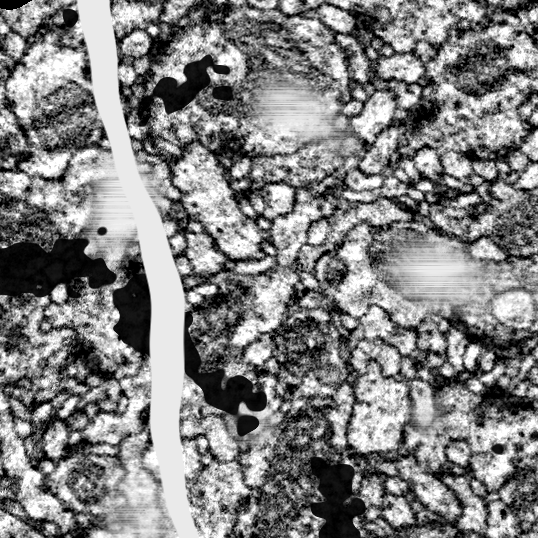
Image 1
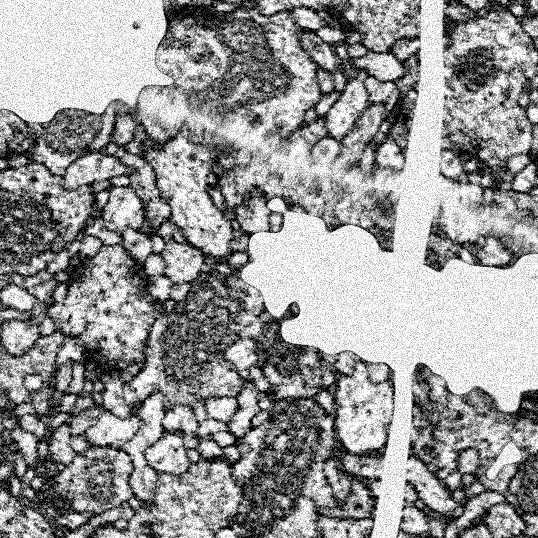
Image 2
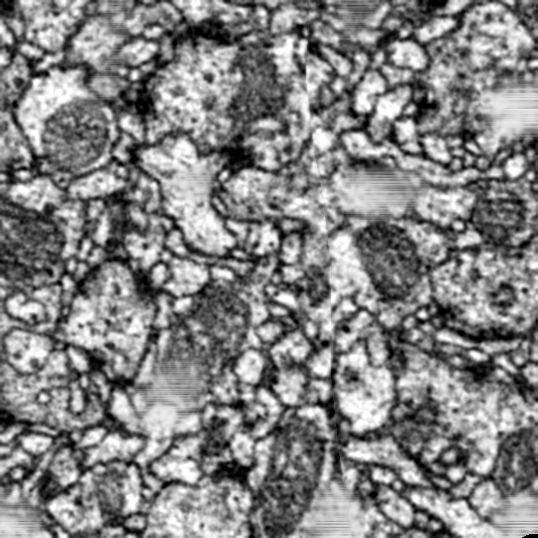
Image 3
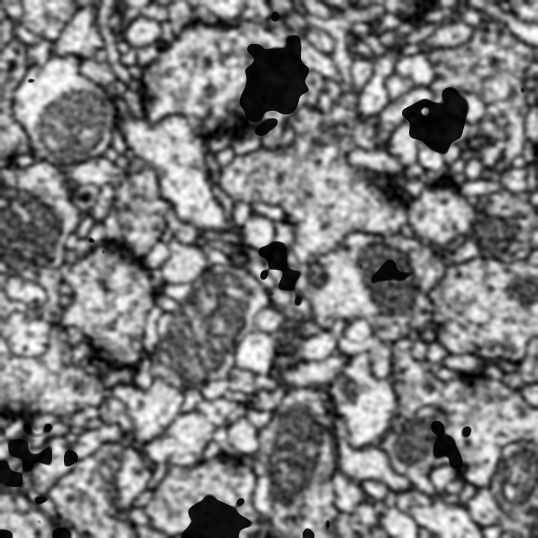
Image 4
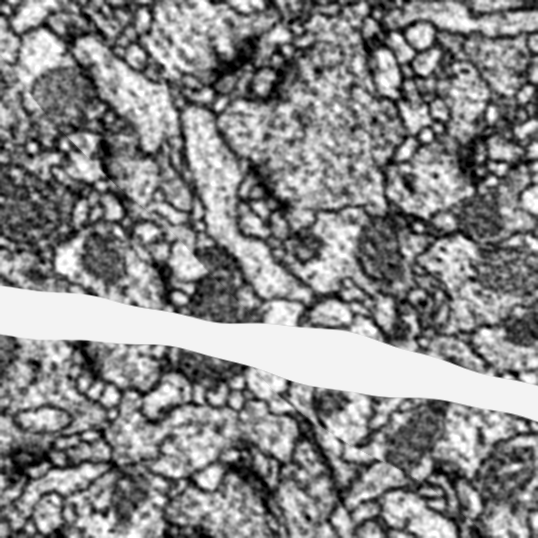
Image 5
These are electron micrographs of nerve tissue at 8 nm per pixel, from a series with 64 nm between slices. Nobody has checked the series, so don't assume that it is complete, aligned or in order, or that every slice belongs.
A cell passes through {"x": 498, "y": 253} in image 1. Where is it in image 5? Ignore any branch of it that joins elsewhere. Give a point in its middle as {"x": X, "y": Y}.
{"x": 446, "y": 222}

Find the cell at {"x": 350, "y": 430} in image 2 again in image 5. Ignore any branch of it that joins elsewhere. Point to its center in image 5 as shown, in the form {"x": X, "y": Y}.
{"x": 344, "y": 407}

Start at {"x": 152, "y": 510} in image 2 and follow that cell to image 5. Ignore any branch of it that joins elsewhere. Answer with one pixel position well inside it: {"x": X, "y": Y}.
{"x": 232, "y": 522}

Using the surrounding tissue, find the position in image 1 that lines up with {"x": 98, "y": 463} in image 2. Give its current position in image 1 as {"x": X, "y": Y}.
{"x": 86, "y": 467}

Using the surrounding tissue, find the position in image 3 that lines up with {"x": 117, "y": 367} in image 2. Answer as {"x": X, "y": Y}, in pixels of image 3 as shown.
{"x": 125, "y": 381}

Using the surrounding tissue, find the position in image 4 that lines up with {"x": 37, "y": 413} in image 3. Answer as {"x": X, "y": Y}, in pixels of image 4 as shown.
{"x": 37, "y": 399}

